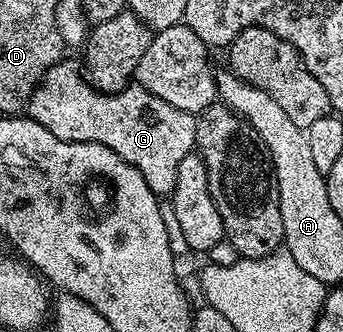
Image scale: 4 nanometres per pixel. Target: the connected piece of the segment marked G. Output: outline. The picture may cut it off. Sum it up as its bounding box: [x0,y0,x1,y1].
[26,63,196,197]

